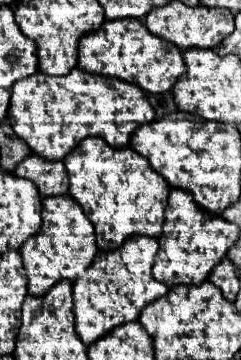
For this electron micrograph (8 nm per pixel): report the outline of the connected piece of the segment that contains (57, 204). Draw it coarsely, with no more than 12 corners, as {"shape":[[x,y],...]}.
{"shape":[[70,195],[46,197],[20,253],[28,293],[74,281],[98,253]]}

